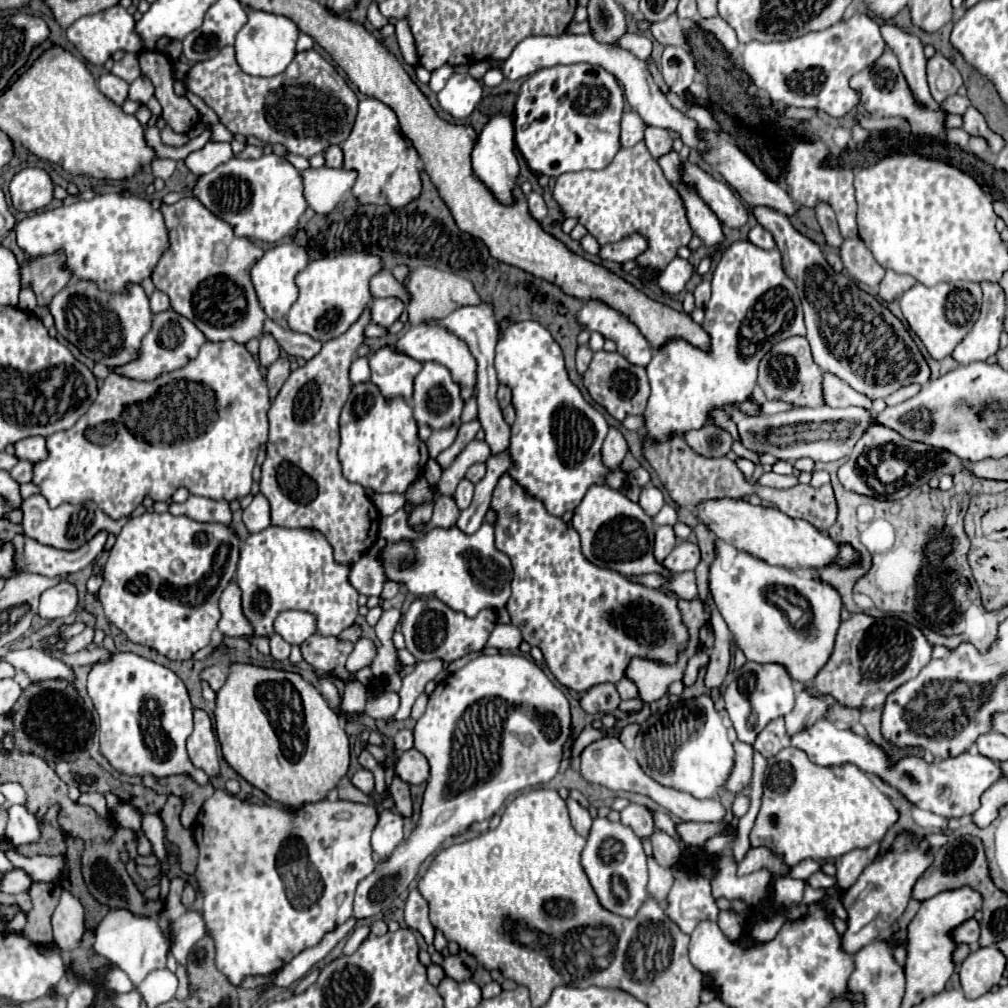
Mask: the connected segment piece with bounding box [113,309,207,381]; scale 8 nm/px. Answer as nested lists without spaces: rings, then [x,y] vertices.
[[[171,309],[163,311],[163,313],[155,313],[151,331],[141,341],[141,351],[139,351],[137,359],[133,359],[133,363],[125,363],[125,367],[115,367],[113,373],[125,375],[135,381],[153,381],[165,373],[171,373],[179,367],[183,367],[189,359],[193,359],[199,353],[199,347],[205,341],[207,341],[205,335],[201,335],[201,331],[183,315],[179,315]]]

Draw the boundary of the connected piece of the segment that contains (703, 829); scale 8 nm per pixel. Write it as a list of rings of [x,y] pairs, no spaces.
[[[693,821],[679,823],[677,831],[683,837],[683,841],[687,841],[689,845],[699,845],[699,847],[711,837],[711,825],[705,825],[705,823],[693,823]]]

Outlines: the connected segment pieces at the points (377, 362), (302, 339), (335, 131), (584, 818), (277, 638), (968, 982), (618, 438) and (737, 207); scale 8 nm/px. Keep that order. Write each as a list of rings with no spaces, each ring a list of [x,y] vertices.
[[[383,345],[371,353],[369,365],[371,381],[381,389],[385,397],[405,399],[413,395],[413,379],[423,367],[423,363],[417,363],[417,359],[409,359],[409,355],[393,351],[393,345]]]
[[[271,319],[265,321],[263,333],[271,333],[277,339],[277,343],[281,345],[281,349],[285,349],[287,355],[293,355],[293,357],[313,359],[317,355],[317,351],[321,351],[321,347],[323,347],[323,343],[317,343],[317,339],[309,339],[309,335],[301,335],[301,333],[283,329]]]
[[[223,47],[213,59],[195,63],[187,75],[189,89],[199,95],[221,119],[221,123],[231,133],[241,133],[243,137],[257,137],[261,143],[279,143],[289,153],[311,157],[315,153],[323,153],[333,143],[343,143],[355,123],[357,115],[357,97],[347,87],[347,83],[337,75],[333,65],[329,65],[317,51],[297,53],[293,63],[275,77],[253,77],[245,75],[235,61],[233,47]]]
[[[571,797],[567,799],[567,807],[569,815],[571,815],[571,823],[575,827],[575,831],[583,837],[589,835],[589,829],[591,829],[591,815],[587,809],[583,809],[577,801],[573,801]]]
[[[273,635],[271,637],[271,655],[279,661],[287,659],[291,653],[291,645],[285,643],[285,639],[281,639],[281,635]]]
[[[995,945],[969,953],[959,971],[965,997],[977,999],[989,993],[1001,981],[1005,971],[1005,961],[1007,957]]]
[[[615,427],[609,429],[605,441],[603,441],[603,447],[601,447],[601,459],[605,463],[607,469],[617,469],[623,461],[623,457],[627,455],[627,443],[621,435],[621,431],[617,431]]]
[[[685,161],[683,181],[697,185],[697,191],[701,193],[703,201],[711,207],[711,211],[719,217],[723,225],[743,227],[749,221],[749,211],[741,203],[741,199],[737,199],[725,183],[715,181],[709,173],[701,171],[697,165],[691,165]]]

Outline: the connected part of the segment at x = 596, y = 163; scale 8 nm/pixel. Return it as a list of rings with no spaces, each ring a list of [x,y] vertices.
[[[557,65],[523,81],[515,103],[515,145],[535,173],[559,177],[571,171],[603,169],[619,151],[623,91],[603,67]]]

